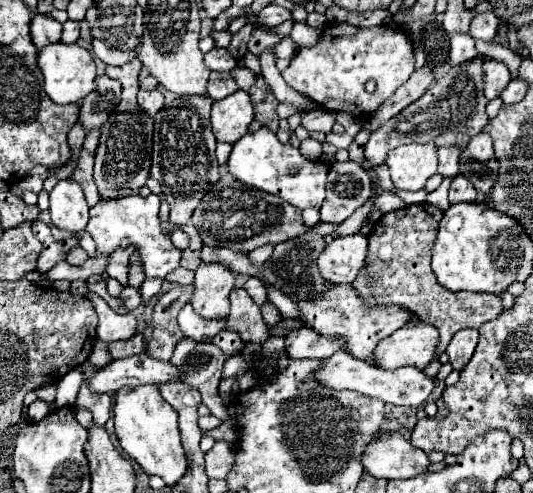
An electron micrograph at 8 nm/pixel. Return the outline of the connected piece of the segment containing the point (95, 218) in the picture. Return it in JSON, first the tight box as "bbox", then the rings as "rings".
{"bbox":[48,194,182,280],"rings":[[[150,194],[148,198],[142,196],[124,196],[124,198],[112,198],[112,200],[100,200],[96,206],[90,208],[90,220],[86,226],[86,232],[96,240],[96,256],[88,258],[82,266],[70,266],[68,262],[60,262],[54,268],[50,268],[48,276],[50,280],[88,280],[90,276],[102,276],[106,274],[106,266],[110,262],[110,254],[118,248],[124,248],[122,244],[134,246],[140,258],[140,266],[144,270],[146,278],[162,278],[176,270],[180,266],[180,256],[182,250],[178,250],[170,238],[162,232],[160,228],[160,218],[158,218],[158,208],[160,200],[158,196]]]}

